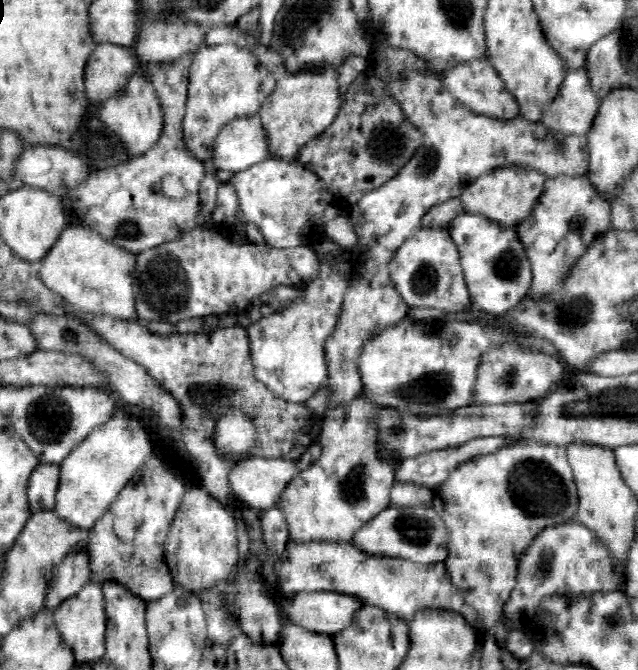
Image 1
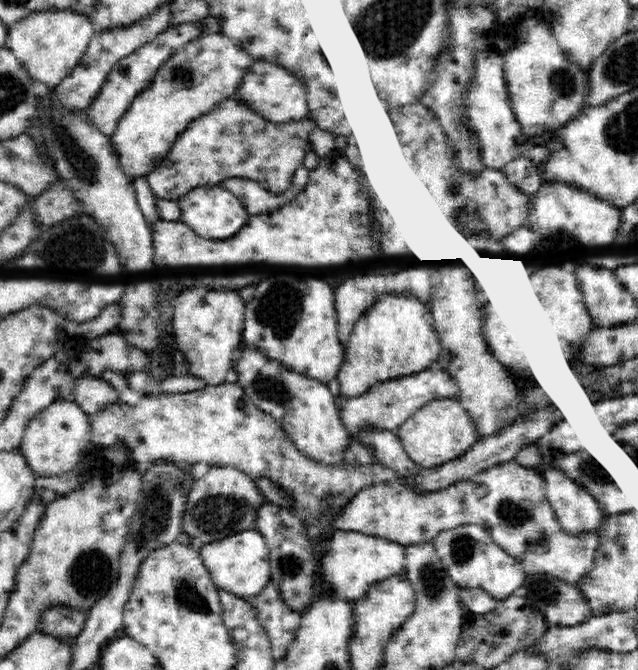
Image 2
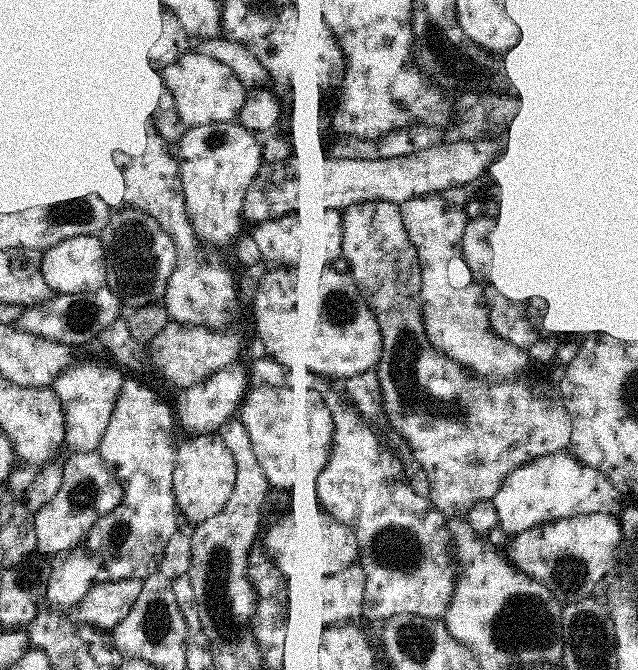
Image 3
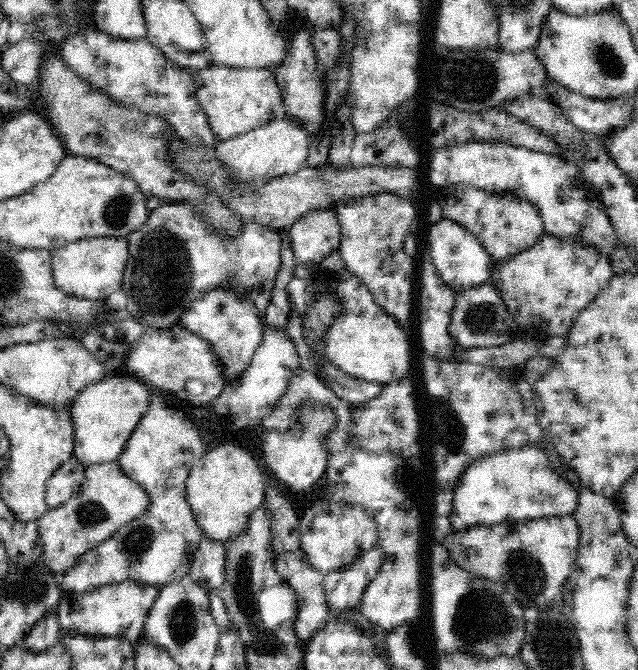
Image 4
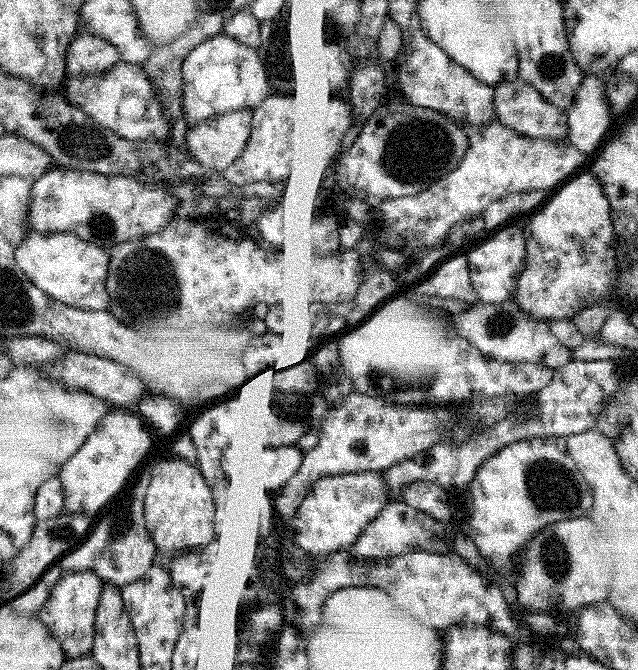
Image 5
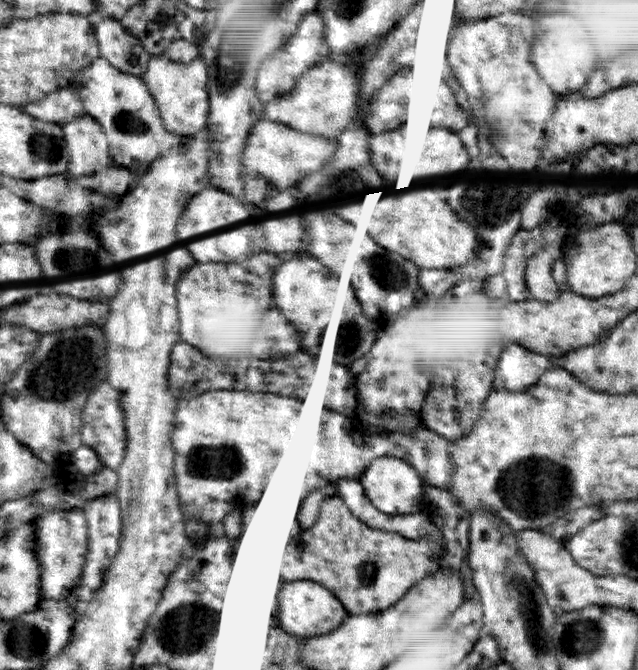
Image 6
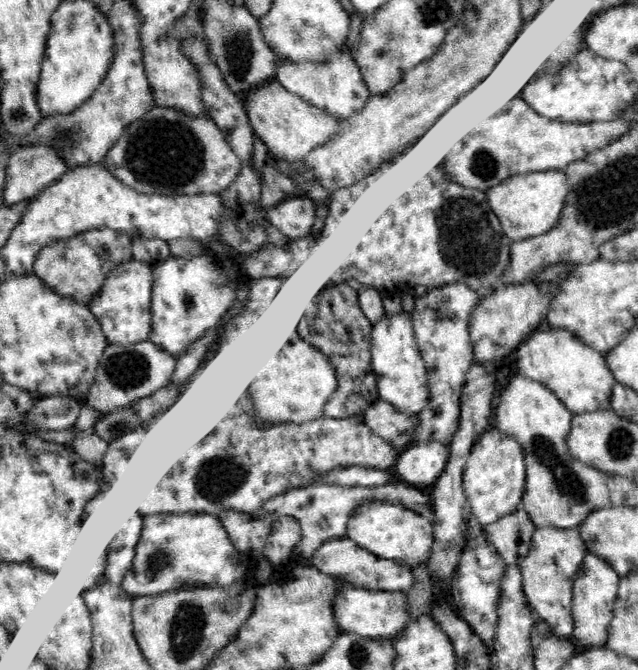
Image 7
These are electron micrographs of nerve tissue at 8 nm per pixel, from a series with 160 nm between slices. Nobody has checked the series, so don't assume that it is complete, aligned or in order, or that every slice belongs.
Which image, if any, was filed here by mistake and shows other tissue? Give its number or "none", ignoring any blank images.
none

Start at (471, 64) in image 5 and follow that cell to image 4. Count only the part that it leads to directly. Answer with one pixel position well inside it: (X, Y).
(457, 16)

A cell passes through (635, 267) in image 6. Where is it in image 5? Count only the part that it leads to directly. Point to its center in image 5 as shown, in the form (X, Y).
(216, 143)

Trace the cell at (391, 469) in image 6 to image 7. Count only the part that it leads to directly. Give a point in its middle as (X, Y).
(121, 309)

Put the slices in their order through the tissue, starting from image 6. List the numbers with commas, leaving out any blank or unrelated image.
6, 2, 3, 4, 7, 5, 1

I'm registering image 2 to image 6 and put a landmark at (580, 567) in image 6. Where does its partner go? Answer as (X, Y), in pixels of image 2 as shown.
(7, 179)

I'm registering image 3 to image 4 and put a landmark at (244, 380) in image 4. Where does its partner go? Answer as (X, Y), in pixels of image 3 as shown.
(221, 379)

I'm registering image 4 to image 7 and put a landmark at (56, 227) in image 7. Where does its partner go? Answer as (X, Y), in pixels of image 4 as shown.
(505, 168)

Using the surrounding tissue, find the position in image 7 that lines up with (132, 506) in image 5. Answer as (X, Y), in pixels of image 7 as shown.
(543, 472)

